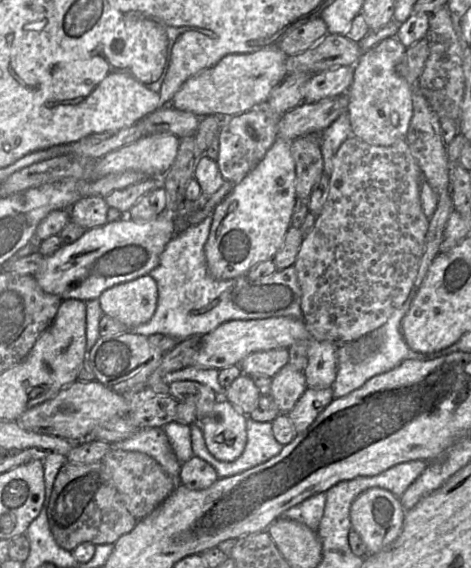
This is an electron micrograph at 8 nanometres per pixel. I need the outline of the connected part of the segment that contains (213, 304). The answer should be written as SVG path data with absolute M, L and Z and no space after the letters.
M211 212L199 224L190 226L183 232L178 233L167 244L160 255L157 266L149 273L155 280L158 289L156 310L148 322L128 331L147 337L153 334L165 334L182 341L192 336L208 334L230 320L252 320L271 317L302 318L301 289L294 266L276 270L271 275L256 280L249 279L247 275L227 280L217 280L212 277L208 270L204 246L210 233L213 214Z

